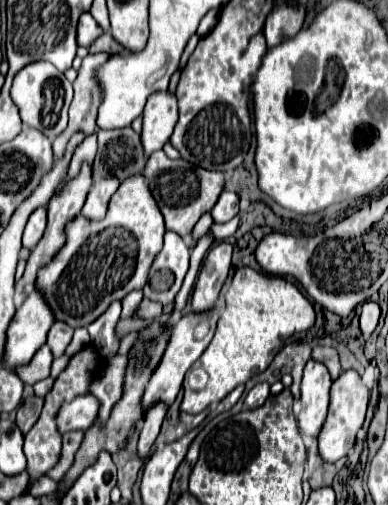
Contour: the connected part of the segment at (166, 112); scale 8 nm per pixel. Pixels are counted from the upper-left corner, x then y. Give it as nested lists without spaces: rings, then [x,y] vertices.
[[[164,91],[148,97],[142,113],[142,133],[140,133],[146,157],[162,149],[170,141],[176,121],[178,121],[178,103],[172,93]]]

